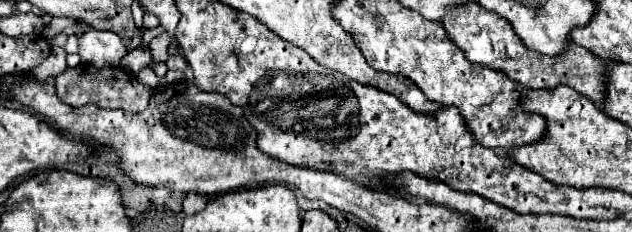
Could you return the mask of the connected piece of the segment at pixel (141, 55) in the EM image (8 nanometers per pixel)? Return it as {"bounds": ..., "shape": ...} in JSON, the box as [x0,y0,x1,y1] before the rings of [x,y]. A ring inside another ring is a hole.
{"bounds":[122,49,152,73],"shape":[[[136,49],[136,51],[132,51],[132,53],[128,53],[128,55],[124,55],[124,59],[122,59],[122,67],[126,67],[126,69],[130,69],[132,73],[138,73],[142,67],[146,67],[146,65],[150,65],[150,61],[152,61],[152,57],[150,57],[150,51],[148,49]]]}

